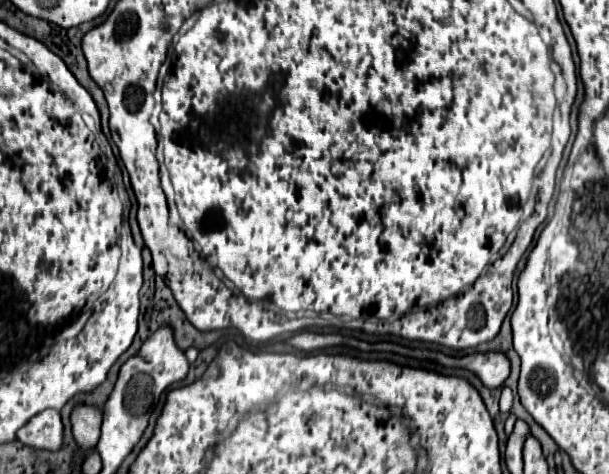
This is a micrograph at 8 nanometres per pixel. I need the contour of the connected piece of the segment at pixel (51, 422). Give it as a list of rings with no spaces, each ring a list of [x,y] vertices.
[[[43,410],[29,420],[29,426],[17,434],[19,442],[37,450],[61,450],[63,448],[63,422],[57,410]]]

